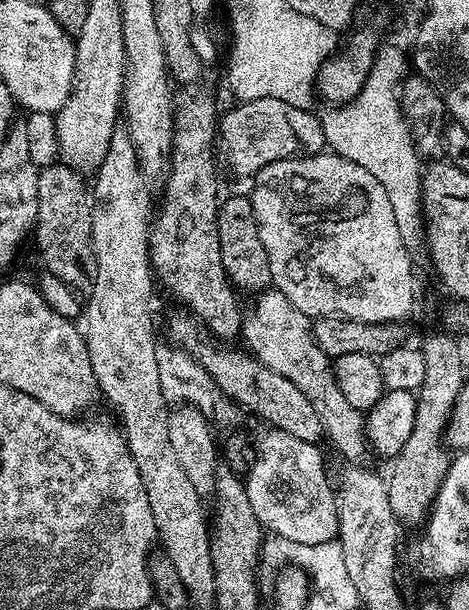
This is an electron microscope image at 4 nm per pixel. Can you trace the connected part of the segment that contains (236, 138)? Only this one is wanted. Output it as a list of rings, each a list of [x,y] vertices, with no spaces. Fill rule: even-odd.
[[[250,99],[236,104],[233,110],[228,110],[219,115],[218,118],[218,150],[224,153],[224,162],[240,178],[251,179],[259,174],[266,164],[270,164],[279,158],[290,158],[299,155],[301,151],[305,155],[321,153],[325,149],[326,143],[323,134],[323,124],[311,109],[302,107],[292,107],[282,100],[276,99]]]

